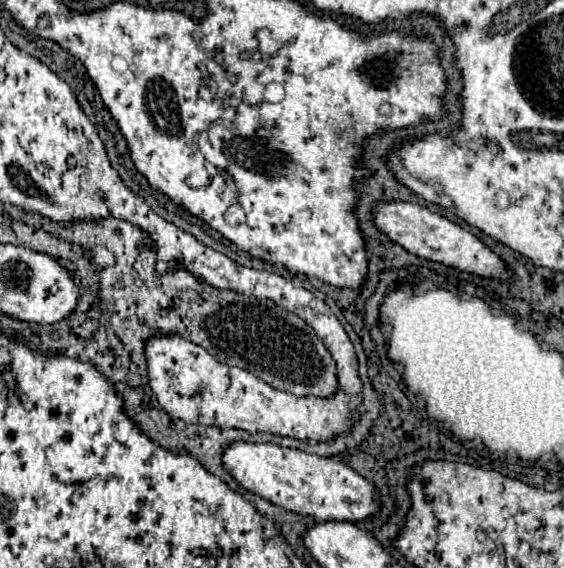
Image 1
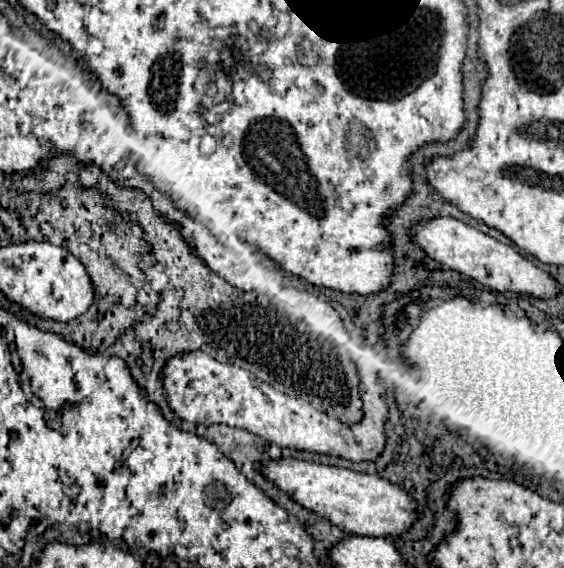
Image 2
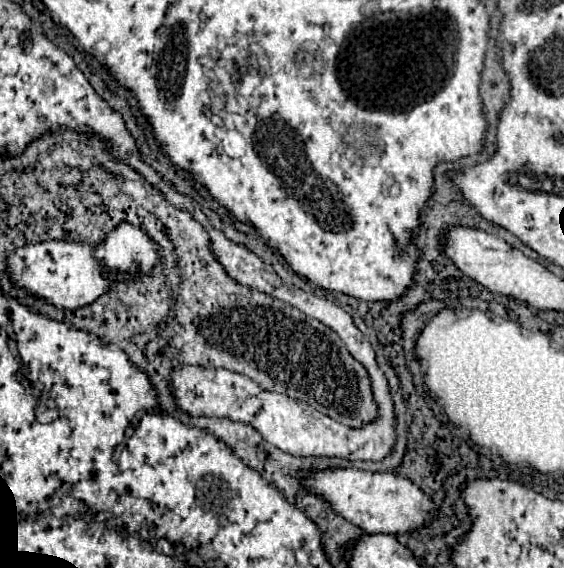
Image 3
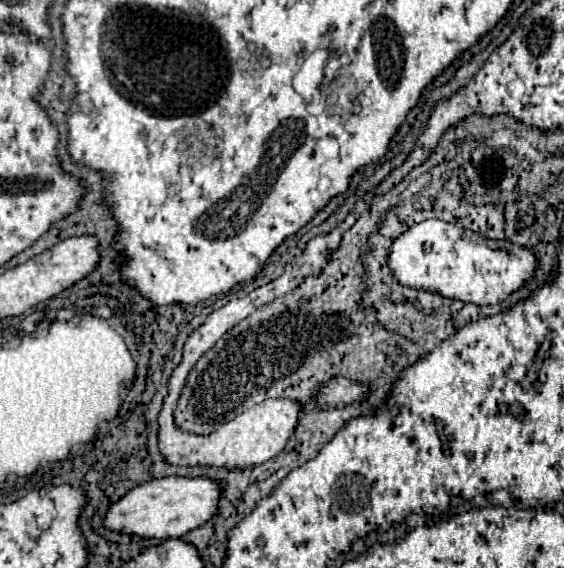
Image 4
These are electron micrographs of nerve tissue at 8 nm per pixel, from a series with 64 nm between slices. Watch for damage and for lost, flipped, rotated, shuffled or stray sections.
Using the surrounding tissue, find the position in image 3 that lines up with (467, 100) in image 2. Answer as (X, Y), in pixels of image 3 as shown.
(475, 108)

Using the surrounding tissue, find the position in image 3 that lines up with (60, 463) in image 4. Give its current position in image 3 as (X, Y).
(503, 463)

